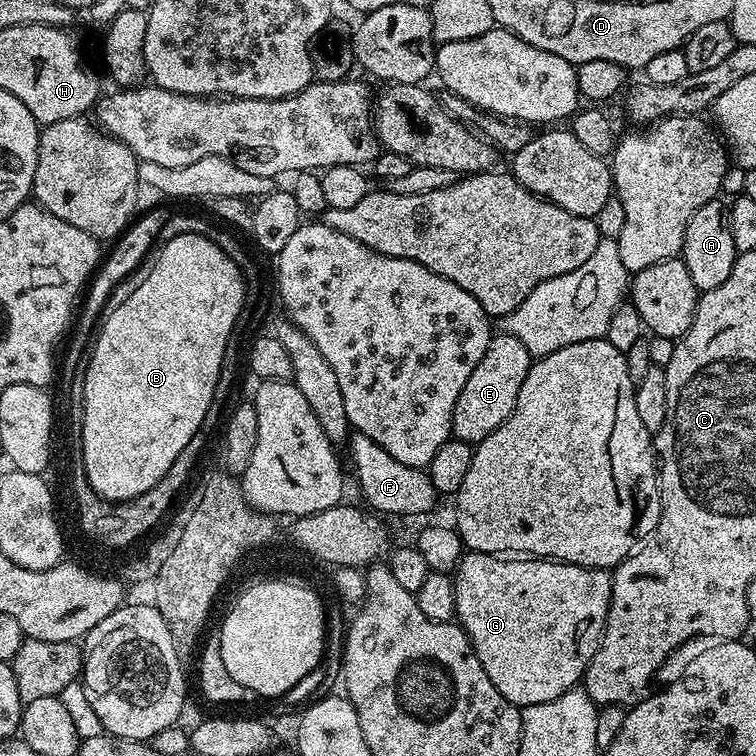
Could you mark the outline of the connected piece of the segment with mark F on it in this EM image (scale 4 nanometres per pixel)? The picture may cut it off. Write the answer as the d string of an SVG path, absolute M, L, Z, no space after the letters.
M358 431L349 435L346 441L347 448L348 456L352 459L352 472L356 475L356 484L364 495L363 503L373 513L383 514L385 517L424 516L435 506L438 494L425 469L411 468L398 462L398 458L386 454L386 450L382 450L382 446L374 442L374 438Z

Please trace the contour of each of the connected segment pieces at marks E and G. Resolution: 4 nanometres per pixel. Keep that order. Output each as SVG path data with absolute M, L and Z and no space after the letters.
M507 334L493 335L486 346L486 354L482 354L482 362L474 366L474 374L470 374L466 386L462 386L462 394L458 394L452 419L452 436L475 446L494 434L494 430L510 418L518 402L518 390L522 390L522 382L526 382L526 374L533 363L534 357L528 353L526 346L522 346L522 342L518 342L518 338Z
M465 551L460 557L460 565L454 573L456 585L454 586L454 602L456 603L455 619L458 621L464 633L470 638L472 649L478 654L478 662L482 662L482 670L486 670L486 678L494 682L498 694L519 706L534 706L538 702L550 702L566 690L577 687L584 679L584 672L590 666L594 658L596 648L600 645L600 636L604 632L604 626L608 622L608 607L612 597L612 577L603 568L583 568L577 564L561 564L558 560L547 558L505 558L500 554L490 552Z

